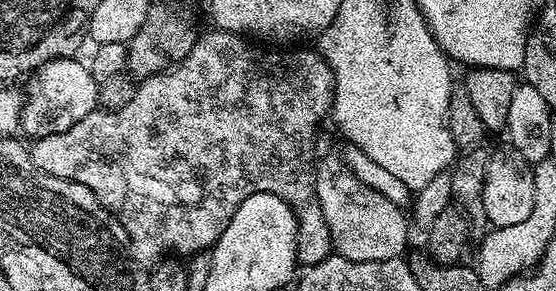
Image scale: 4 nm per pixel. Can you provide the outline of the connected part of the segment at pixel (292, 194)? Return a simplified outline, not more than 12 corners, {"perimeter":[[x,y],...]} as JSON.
{"perimeter":[[211,29],[29,147],[143,268],[280,196],[330,257],[317,49]]}

